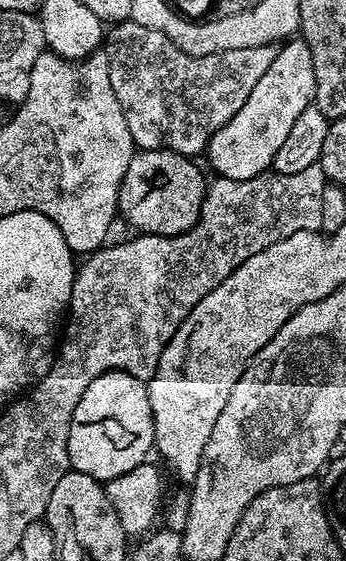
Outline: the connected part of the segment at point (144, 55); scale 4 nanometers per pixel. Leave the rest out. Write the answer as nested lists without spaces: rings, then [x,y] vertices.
[[[132,19],[118,21],[113,29],[104,34],[103,52],[107,55],[111,91],[115,91],[115,99],[119,99],[119,107],[123,107],[123,119],[127,119],[127,131],[131,131],[131,139],[138,150],[170,149],[179,155],[197,159],[208,150],[209,141],[247,103],[247,95],[255,88],[255,83],[267,75],[267,67],[275,63],[278,46],[260,45],[259,47],[235,47],[231,51],[219,51],[211,55],[191,55],[183,51],[163,31],[155,31],[155,27],[143,27],[143,23],[135,23]]]

